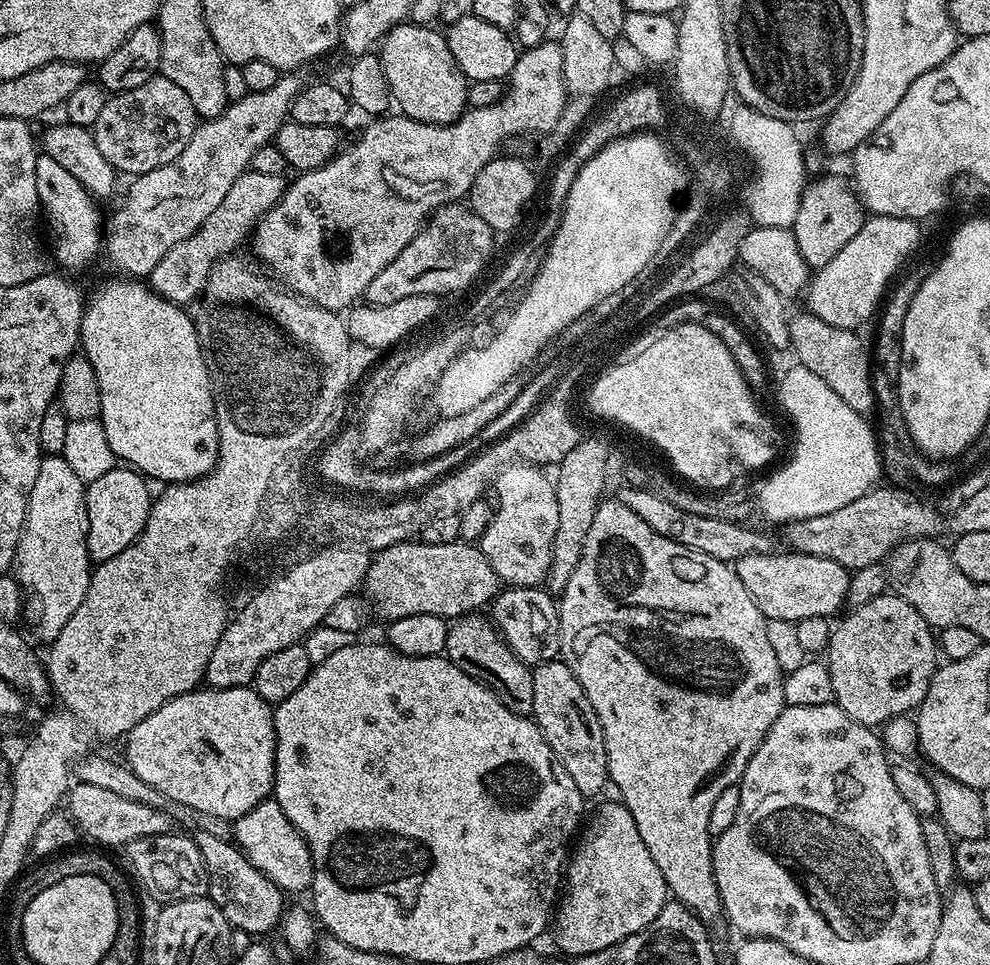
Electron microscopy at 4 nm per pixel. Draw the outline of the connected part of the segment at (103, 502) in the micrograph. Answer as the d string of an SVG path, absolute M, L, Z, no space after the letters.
M114 466L102 478L86 485L86 514L88 515L88 555L93 561L109 560L114 554L122 554L126 546L130 546L140 537L146 526L148 510L152 507L153 497L148 496L149 481L141 473L128 466Z

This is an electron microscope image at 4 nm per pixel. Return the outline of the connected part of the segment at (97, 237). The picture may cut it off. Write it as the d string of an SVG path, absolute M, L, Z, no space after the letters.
M40 154L36 158L36 181L38 198L46 224L56 231L56 256L68 268L84 268L102 252L102 224L100 212L96 209L97 201L54 158Z

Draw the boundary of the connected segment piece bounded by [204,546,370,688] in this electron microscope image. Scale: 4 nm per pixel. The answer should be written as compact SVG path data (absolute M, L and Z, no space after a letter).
M328 546L322 552L316 552L313 556L298 561L293 568L286 570L284 568L282 574L273 575L263 585L265 588L237 616L235 613L231 617L228 627L225 628L222 638L218 642L218 646L214 646L214 654L210 654L210 662L204 671L204 680L207 687L243 688L251 685L255 681L258 666L264 659L286 646L303 641L312 629L324 624L326 614L330 614L334 602L353 595L357 591L355 588L359 589L363 585L364 578L368 575L369 563L369 554L333 552Z

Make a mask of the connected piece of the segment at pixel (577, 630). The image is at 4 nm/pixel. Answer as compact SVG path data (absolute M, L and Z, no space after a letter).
M618 498L601 499L596 507L594 523L590 526L590 534L586 534L586 546L582 546L582 558L578 558L578 566L574 574L570 574L570 582L566 582L566 590L559 593L560 610L560 656L570 666L574 678L586 690L586 698L590 698L590 706L598 714L598 722L602 722L604 741L606 742L606 762L608 763L608 779L620 787L619 799L634 814L634 823L638 825L638 834L642 834L642 842L646 842L646 850L650 850L650 858L654 858L658 870L662 870L662 878L666 882L669 893L679 903L695 912L701 924L711 926L716 919L721 919L722 909L716 880L712 877L713 837L708 837L708 827L712 824L712 811L720 800L720 795L728 787L739 785L744 776L750 758L756 747L762 743L765 734L774 726L778 714L786 707L784 703L785 673L780 671L778 658L774 658L774 650L766 638L766 626L762 610L754 602L754 598L742 586L740 575L735 567L724 564L718 558L710 558L710 554L698 554L698 550L690 550L690 546L678 546L678 542L670 542L662 534L650 530L630 506L626 506Z

